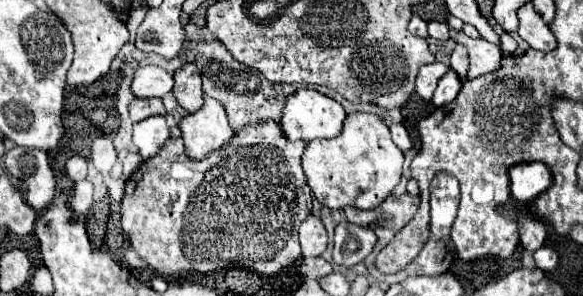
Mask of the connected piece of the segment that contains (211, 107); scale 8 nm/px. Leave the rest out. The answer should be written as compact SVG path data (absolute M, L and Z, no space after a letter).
M204 95L204 105L198 111L188 113L178 127L182 129L186 155L196 161L220 149L234 135L224 107L208 95Z

